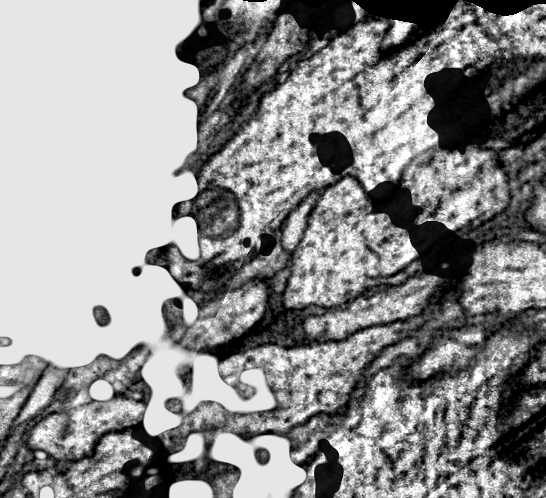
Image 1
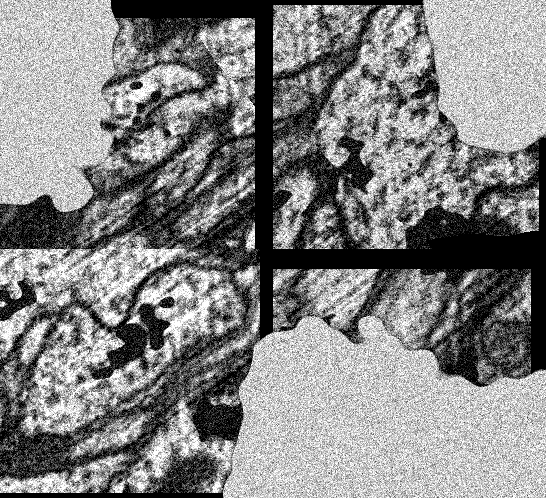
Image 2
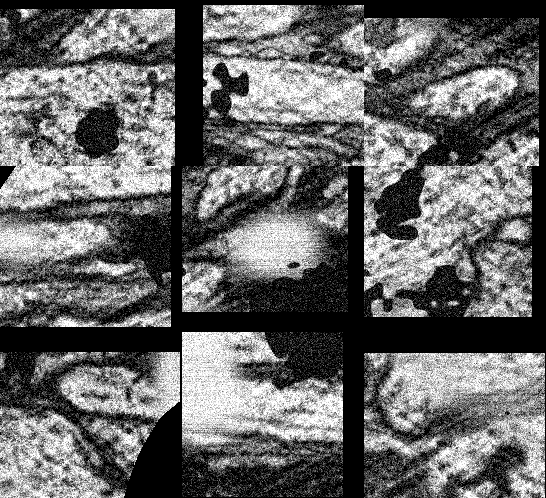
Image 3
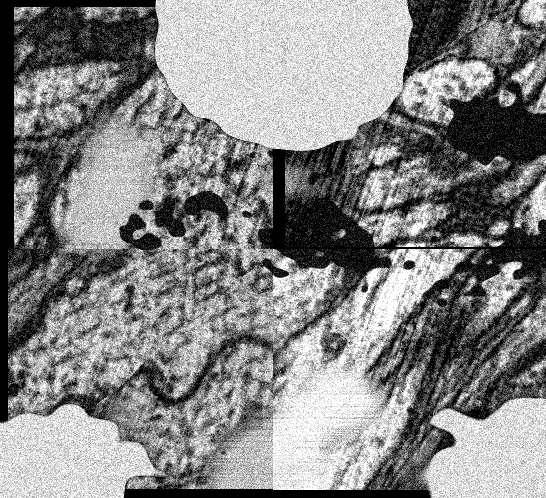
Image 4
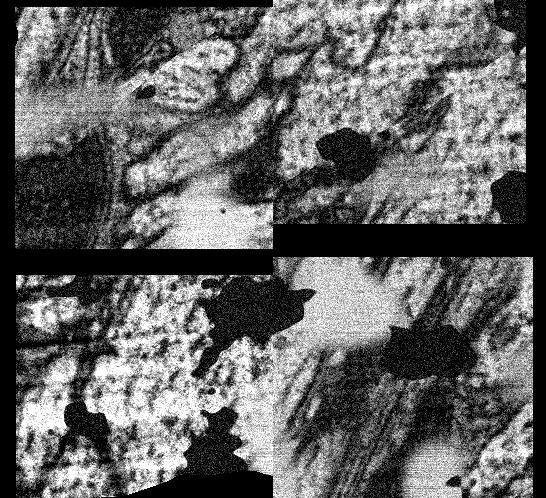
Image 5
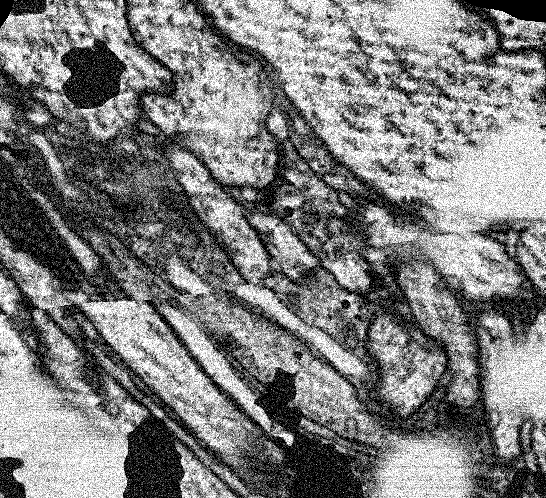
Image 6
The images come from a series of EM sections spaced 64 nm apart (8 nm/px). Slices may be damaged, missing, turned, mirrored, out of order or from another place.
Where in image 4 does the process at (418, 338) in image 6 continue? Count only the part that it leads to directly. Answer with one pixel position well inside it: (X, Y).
(444, 96)

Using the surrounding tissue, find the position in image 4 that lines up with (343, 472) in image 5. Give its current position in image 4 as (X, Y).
(368, 484)

